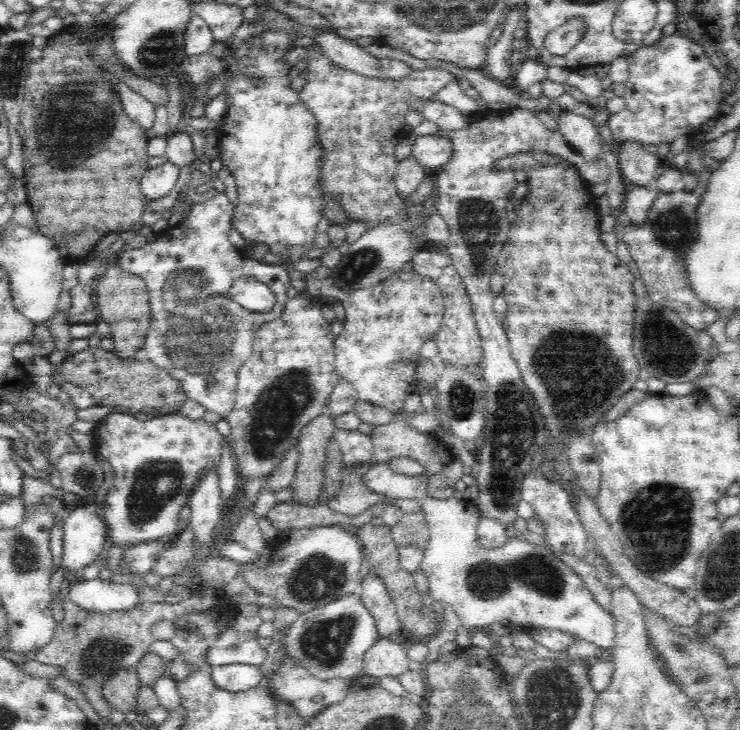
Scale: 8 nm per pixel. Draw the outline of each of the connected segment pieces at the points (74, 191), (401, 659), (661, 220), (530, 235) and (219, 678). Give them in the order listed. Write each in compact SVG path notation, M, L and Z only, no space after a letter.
M71 20L67 21L67 24L62 28L54 38L50 38L48 40L48 47L43 50L44 55L42 56L41 60L38 60L37 62L34 62L30 67L29 67L29 72L28 75L26 76L26 100L24 100L24 103L22 105L22 110L21 110L21 115L20 115L20 120L21 120L21 125L24 127L24 135L21 139L21 149L23 150L23 160L24 160L24 167L25 167L25 174L23 176L24 178L24 184L26 185L26 189L28 189L28 198L27 198L27 203L28 203L28 209L30 214L32 216L35 216L35 220L37 222L37 228L38 230L42 233L45 234L48 238L53 239L55 243L57 243L57 247L59 248L59 253L61 254L62 260L65 261L79 261L82 260L84 257L87 257L90 253L92 253L98 244L98 242L102 239L103 236L106 236L106 234L110 232L124 232L125 230L134 230L136 232L139 232L142 230L142 226L145 226L144 223L142 222L142 213L144 210L146 210L146 207L148 204L152 201L149 198L146 198L142 194L141 191L141 178L144 176L144 173L148 171L148 166L147 166L147 146L151 144L152 142L150 139L147 137L146 130L143 129L139 124L136 124L133 120L130 120L123 111L122 105L120 101L120 97L118 97L118 92L116 92L116 89L114 89L114 86L108 85L111 80L110 73L106 72L106 70L102 70L101 68L104 68L104 64L119 64L119 66L123 66L125 68L125 72L131 72L132 78L136 77L132 71L130 71L130 68L126 67L118 57L116 57L116 53L114 53L114 35L112 35L112 26L104 26L104 27L96 27L96 31L94 33L85 33L84 31L80 31L76 28L76 26L73 24Z
M379 638L374 646L366 651L364 657L364 676L369 678L398 678L407 673L410 658L406 645L392 639Z
M682 189L673 193L663 193L654 199L651 206L652 215L645 223L626 223L623 241L632 260L636 262L648 297L676 311L688 326L704 330L718 320L718 311L696 297L692 285L686 280L686 269L682 264L684 248L690 248L694 242L698 204L700 194L697 190Z
M532 152L532 154L516 154L516 156L510 156L510 158L498 160L492 168L493 170L522 170L522 172L526 172L527 181L525 183L528 187L528 193L522 199L522 203L515 209L516 222L510 226L506 242L503 241L495 270L503 278L501 295L504 295L504 299L508 303L508 310L506 311L503 325L505 326L505 333L509 338L511 355L514 357L518 369L520 369L520 376L522 377L522 381L524 381L524 385L526 385L526 389L530 391L530 396L534 397L534 401L536 401L542 417L546 419L548 444L558 446L558 452L564 451L563 436L566 433L576 431L576 433L590 436L594 426L602 422L600 417L605 412L608 412L623 394L632 390L632 384L638 380L640 365L638 365L638 361L636 361L634 351L632 350L634 304L636 304L637 300L636 294L632 289L632 283L635 280L634 274L632 274L630 266L626 265L626 262L619 261L615 253L611 253L610 250L602 246L602 240L600 239L600 218L598 218L598 212L596 212L598 198L591 193L590 184L580 177L578 167L574 166L572 162L557 155L547 154L546 152Z
M224 664L211 668L213 683L229 692L244 693L245 690L258 687L264 674L260 666L250 664Z

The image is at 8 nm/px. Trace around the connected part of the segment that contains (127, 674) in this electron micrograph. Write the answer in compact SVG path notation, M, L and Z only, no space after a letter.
M120 667L102 684L102 694L106 702L116 710L121 710L123 713L136 711L141 686L135 667Z

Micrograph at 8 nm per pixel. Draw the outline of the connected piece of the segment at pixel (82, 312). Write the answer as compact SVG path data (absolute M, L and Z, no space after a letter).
M79 282L70 290L72 304L70 304L70 308L66 310L68 323L71 325L96 324L100 321L94 300L92 300L92 295L95 292L94 284L83 285Z

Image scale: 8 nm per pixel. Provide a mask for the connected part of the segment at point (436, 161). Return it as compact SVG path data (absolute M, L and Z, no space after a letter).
M443 133L416 137L412 157L424 168L444 167L452 158L452 142Z

